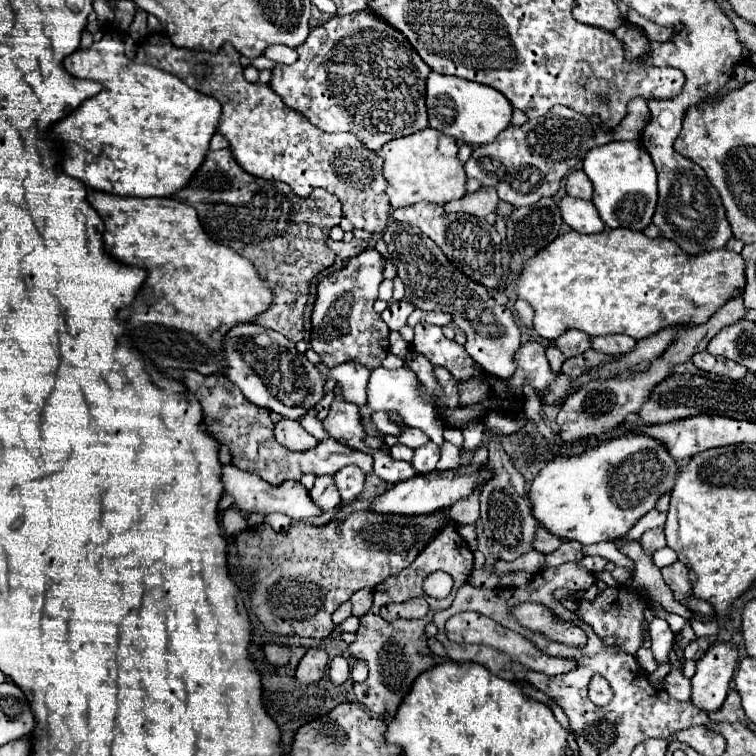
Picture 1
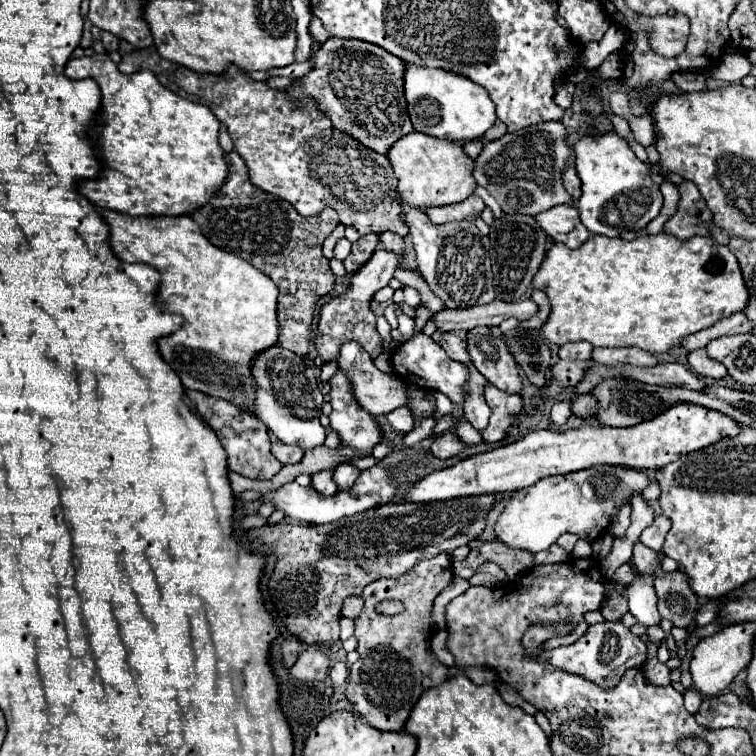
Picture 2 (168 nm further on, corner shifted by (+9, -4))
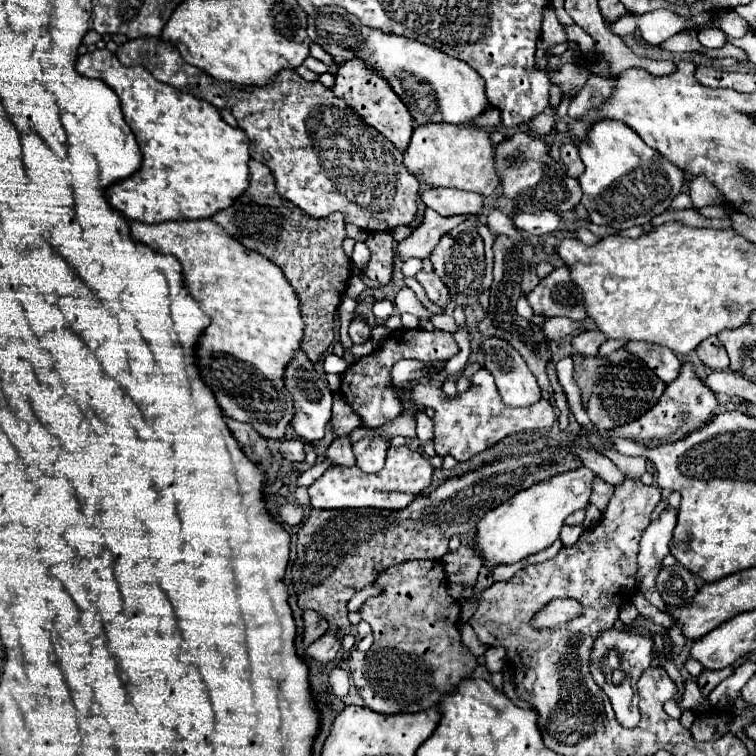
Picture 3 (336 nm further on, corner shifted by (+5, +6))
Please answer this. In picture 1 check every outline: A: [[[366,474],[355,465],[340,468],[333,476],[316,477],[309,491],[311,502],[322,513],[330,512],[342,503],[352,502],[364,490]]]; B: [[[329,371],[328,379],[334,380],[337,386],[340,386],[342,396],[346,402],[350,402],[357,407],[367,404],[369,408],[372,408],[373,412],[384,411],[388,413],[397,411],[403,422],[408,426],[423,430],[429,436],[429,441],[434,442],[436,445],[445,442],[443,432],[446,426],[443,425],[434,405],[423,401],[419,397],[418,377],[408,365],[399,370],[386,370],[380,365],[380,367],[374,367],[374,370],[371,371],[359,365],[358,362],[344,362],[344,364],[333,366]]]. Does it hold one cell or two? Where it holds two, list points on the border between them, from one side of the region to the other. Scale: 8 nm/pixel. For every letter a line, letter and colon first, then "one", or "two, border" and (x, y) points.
A: two, border (332, 476), (334, 487), (338, 491), (338, 497), (341, 501)
B: two, border (371, 371), (366, 382), (367, 403)

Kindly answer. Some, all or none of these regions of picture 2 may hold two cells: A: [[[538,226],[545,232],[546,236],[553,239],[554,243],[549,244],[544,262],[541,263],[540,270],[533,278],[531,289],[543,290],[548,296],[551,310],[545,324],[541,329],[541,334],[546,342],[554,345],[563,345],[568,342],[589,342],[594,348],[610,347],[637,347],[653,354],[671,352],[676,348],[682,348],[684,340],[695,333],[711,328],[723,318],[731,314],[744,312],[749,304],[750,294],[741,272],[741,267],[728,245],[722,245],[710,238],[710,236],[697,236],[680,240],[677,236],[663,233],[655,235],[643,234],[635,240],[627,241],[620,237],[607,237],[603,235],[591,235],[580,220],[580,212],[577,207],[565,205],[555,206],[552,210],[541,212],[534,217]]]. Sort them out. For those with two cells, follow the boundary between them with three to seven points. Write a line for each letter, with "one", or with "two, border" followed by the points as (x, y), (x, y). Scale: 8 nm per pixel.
A: two, border (591, 235), (575, 249), (570, 248), (564, 243), (554, 243)

